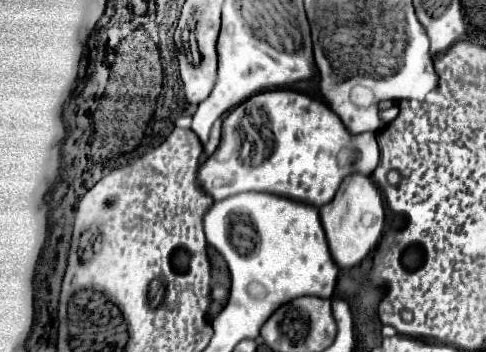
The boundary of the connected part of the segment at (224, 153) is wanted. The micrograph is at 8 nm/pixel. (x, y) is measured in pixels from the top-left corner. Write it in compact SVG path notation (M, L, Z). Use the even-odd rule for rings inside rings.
M271 89L255 93L229 111L229 115L223 119L219 149L213 153L213 157L199 163L197 187L215 201L223 201L225 197L233 197L243 191L265 191L321 207L335 197L345 177L353 172L371 176L377 165L379 147L375 133L353 135L345 129L341 117L337 117L337 113L333 113L333 109L329 109L323 101L291 89Z

